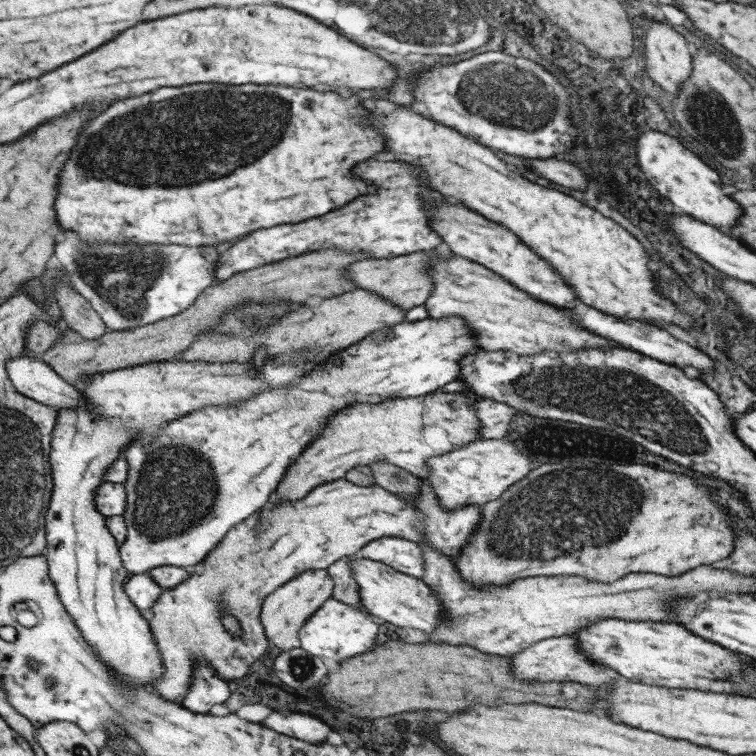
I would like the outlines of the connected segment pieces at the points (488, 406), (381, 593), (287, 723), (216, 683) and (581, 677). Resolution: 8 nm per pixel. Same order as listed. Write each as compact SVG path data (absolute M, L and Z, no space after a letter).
M478 399L475 406L480 421L480 438L502 439L510 428L512 416L518 413L507 405L492 399Z
M362 557L352 559L350 572L356 584L360 586L361 604L376 620L402 628L415 628L424 633L432 633L436 625L443 620L442 604L433 596L432 590L424 584L424 580L402 574L384 563Z
M273 710L262 724L276 732L296 737L310 743L320 743L327 740L327 735L332 728L316 720L313 716L304 716L304 714L290 714L282 716L280 712Z
M198 664L192 670L190 688L180 703L184 708L198 714L208 714L214 704L223 704L233 701L228 682L214 672L210 664Z
M573 635L545 638L532 643L526 649L512 656L512 670L514 670L514 678L518 678L522 682L528 682L528 680L534 680L534 682L576 682L600 686L620 677L616 670L604 668L602 664L596 664L596 662L590 662Z

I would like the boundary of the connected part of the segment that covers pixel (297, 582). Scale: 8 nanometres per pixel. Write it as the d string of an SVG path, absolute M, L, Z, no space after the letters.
M306 570L302 574L298 574L296 578L292 578L290 582L282 584L269 594L262 603L260 613L260 623L264 626L264 632L273 646L280 650L290 650L301 647L299 638L299 630L326 602L333 593L334 582L330 578L330 574L324 570Z

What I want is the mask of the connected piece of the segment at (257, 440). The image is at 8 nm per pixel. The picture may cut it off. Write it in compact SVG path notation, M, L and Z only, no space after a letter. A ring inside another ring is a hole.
M460 316L402 321L380 328L340 350L340 358L330 356L324 366L298 378L290 388L268 388L231 406L194 410L168 421L152 433L138 431L136 439L122 449L121 456L128 462L128 474L123 483L126 509L121 514L127 535L119 548L124 568L128 574L136 575L159 566L185 567L203 562L230 529L255 516L267 504L287 476L288 466L302 456L335 415L355 405L378 405L390 398L414 398L438 391L459 379L459 360L477 350L480 348L476 338Z

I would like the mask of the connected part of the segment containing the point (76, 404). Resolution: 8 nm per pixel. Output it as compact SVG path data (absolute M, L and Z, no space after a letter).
M33 354L28 357L19 357L18 359L13 359L11 362L7 363L7 374L9 377L9 380L12 382L12 385L14 386L14 389L20 394L24 394L24 396L27 396L28 398L31 398L32 400L35 400L39 403L44 403L48 406L53 406L56 409L82 409L83 406L90 411L91 408L88 406L88 399L80 393L77 388L75 388L74 385L68 384L68 382L65 382L52 368L50 368L49 365L46 365L42 358L40 356L34 356Z

